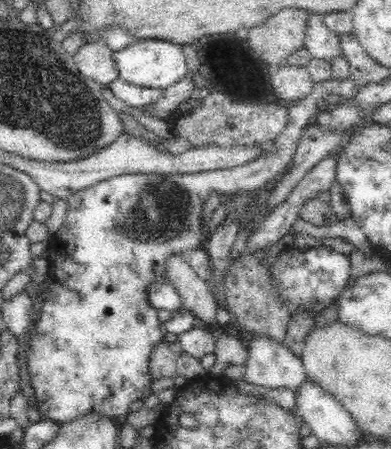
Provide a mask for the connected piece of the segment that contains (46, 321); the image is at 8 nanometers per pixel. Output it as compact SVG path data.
M350 78L344 81L326 80L314 84L312 93L308 94L304 99L301 99L296 106L288 108L288 123L284 131L280 133L274 140L274 144L270 146L270 150L266 154L262 154L260 158L252 162L246 162L242 166L234 167L231 169L216 169L197 172L194 174L121 174L112 178L107 178L105 181L97 182L92 186L83 188L75 192L67 200L68 211L61 228L52 235L54 240L49 244L49 250L46 254L48 265L50 264L50 272L48 272L48 284L46 287L40 287L40 296L43 299L41 307L41 316L35 322L36 327L31 337L28 339L28 346L25 350L28 358L28 372L30 374L30 384L34 388L36 404L40 411L41 418L46 420L53 420L58 423L65 423L78 418L80 415L86 413L104 413L110 419L117 419L118 417L125 417L129 411L128 406L132 404L141 396L144 396L146 388L153 382L152 375L149 371L149 361L152 351L158 342L163 340L164 329L162 323L158 321L157 309L150 306L145 295L146 289L154 279L165 278L165 260L166 257L176 253L187 253L192 249L204 247L202 244L203 232L203 212L202 206L206 197L213 191L218 192L219 196L225 200L230 194L242 194L242 192L251 192L253 190L261 189L267 182L276 180L278 176L286 172L292 162L293 155L297 150L299 139L304 133L304 130L310 126L312 119L318 114L319 98L324 99L327 95L335 93L342 96L342 99L352 99L358 94L356 85L350 81Z

